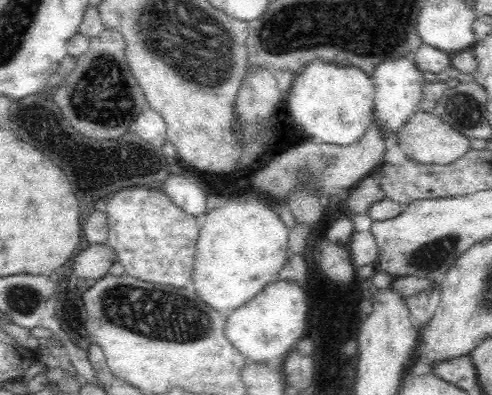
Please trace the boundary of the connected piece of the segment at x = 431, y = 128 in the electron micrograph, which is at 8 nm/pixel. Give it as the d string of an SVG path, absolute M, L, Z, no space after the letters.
M417 110L397 133L397 145L408 159L422 164L450 164L469 152L470 140L443 122L433 112Z

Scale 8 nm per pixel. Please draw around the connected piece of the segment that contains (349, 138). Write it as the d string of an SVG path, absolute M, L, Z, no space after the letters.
M315 61L296 73L286 96L286 111L294 118L296 127L304 129L307 139L348 146L358 142L373 124L375 95L371 76L360 72L360 68Z

